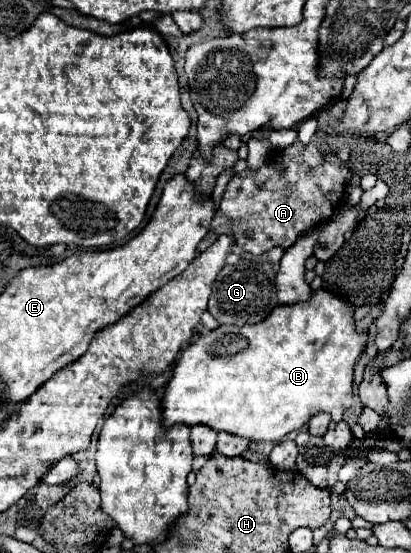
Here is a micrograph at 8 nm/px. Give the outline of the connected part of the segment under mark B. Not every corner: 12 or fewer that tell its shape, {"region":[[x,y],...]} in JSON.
{"region":[[315,289],[187,345],[163,423],[279,443],[341,421],[369,341]]}

